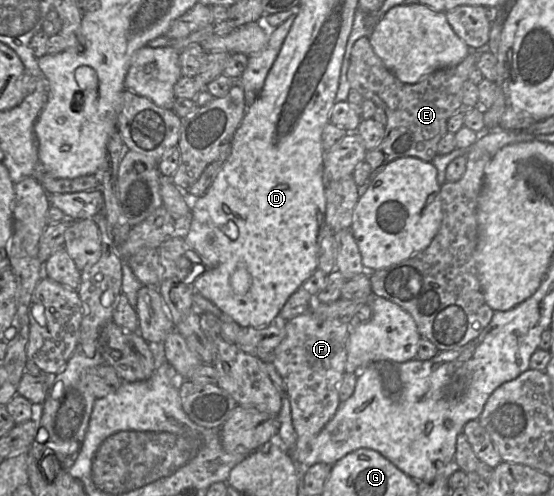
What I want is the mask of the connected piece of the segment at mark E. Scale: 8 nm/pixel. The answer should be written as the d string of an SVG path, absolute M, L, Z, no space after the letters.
M368 37L359 38L353 45L347 71L347 78L352 89L358 91L364 99L372 100L377 106L382 107L387 115L385 134L380 144L366 153L365 160L371 166L372 180L377 173L389 162L401 157L417 157L423 161L431 162L437 155L437 147L441 138L448 132L448 119L456 112L462 111L463 84L469 79L470 73L476 68L477 52L470 51L466 58L454 67L441 68L424 77L415 84L400 81L389 71L380 58L373 51Z

